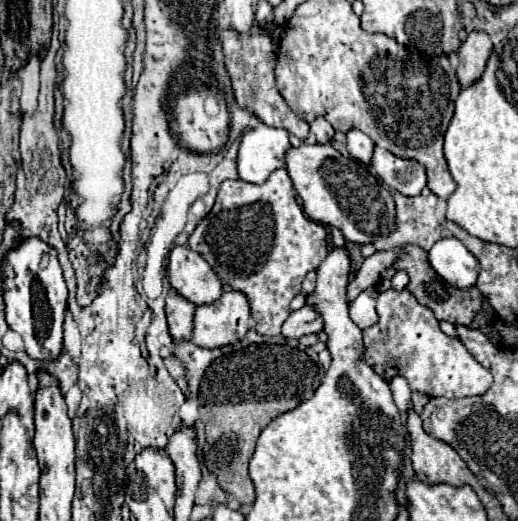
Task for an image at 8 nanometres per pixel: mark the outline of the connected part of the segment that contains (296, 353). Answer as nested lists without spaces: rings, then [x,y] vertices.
[[[250,344],[248,348],[236,350],[232,354],[220,356],[218,360],[214,360],[202,382],[200,382],[200,418],[206,424],[206,446],[204,446],[204,464],[210,472],[216,474],[218,484],[234,498],[240,500],[240,504],[252,504],[256,498],[254,492],[254,484],[248,476],[248,462],[254,454],[256,448],[256,440],[260,436],[260,432],[280,414],[294,410],[296,406],[300,406],[304,400],[308,400],[314,390],[314,378],[318,374],[316,364],[312,362],[312,358],[298,350],[292,348],[288,344]]]

